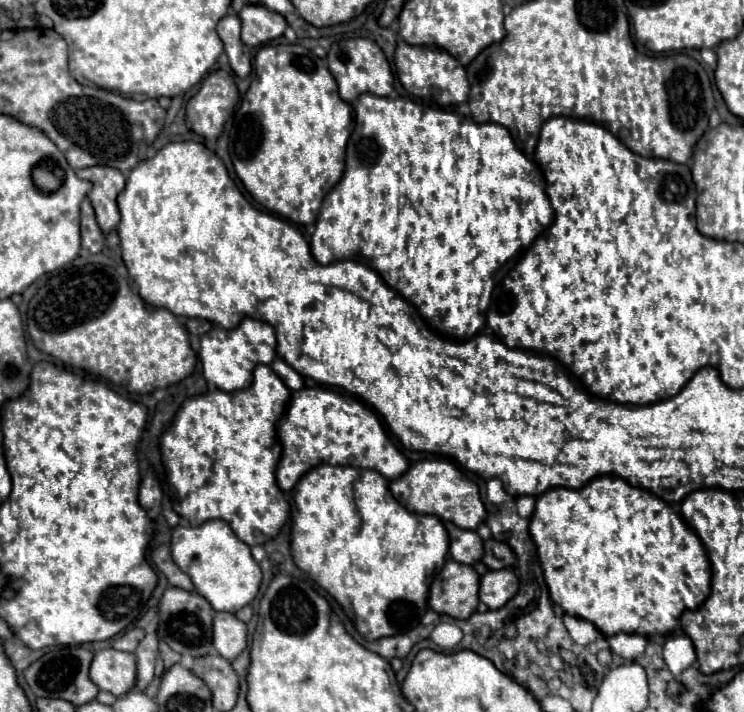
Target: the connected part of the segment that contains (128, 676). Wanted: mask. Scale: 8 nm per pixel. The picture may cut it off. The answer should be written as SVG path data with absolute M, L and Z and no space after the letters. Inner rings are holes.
M114 648L98 650L90 664L90 680L114 696L124 696L134 688L136 682L136 660L130 652Z

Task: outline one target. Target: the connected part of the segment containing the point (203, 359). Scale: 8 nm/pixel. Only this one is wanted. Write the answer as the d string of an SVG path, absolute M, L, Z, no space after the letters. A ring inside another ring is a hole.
M244 318L236 328L212 328L200 338L198 357L203 376L211 387L232 392L246 388L252 382L252 370L256 364L270 364L276 358L276 334L266 322Z

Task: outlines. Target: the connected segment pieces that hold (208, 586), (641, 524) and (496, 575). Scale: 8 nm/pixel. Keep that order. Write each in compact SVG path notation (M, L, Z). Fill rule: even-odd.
M210 520L200 526L176 526L172 530L172 558L192 578L194 590L204 596L216 612L238 612L250 604L260 588L262 572L250 548L232 532L226 520Z
M600 476L590 480L584 488L578 490L570 490L570 488L552 488L548 492L544 492L542 496L536 498L536 510L530 518L530 536L532 542L536 544L536 554L544 572L544 580L548 584L548 592L550 592L550 600L562 608L564 614L574 616L574 618L582 618L592 622L606 638L616 636L620 632L624 634L642 634L642 636L664 636L664 632L672 632L678 624L678 618L684 610L696 610L700 608L700 604L708 598L710 594L710 562L706 558L704 546L698 540L698 536L692 532L692 528L684 522L684 518L672 510L672 506L664 500L660 500L658 496L654 496L652 492L644 490L644 488L636 488L632 484L628 484L622 478L612 478L612 476Z
M490 570L480 578L480 602L490 610L502 608L518 592L518 582L512 570Z

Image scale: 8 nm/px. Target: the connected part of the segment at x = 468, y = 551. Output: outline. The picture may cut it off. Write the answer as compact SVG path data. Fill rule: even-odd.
M444 522L450 536L450 556L460 564L474 564L482 558L482 540L474 530L456 528L454 524Z

